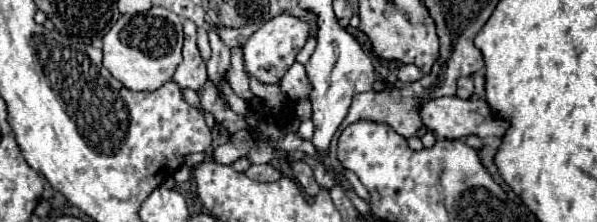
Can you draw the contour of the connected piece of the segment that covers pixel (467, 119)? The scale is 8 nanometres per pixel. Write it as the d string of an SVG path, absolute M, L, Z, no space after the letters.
M440 97L440 99L430 99L426 103L422 103L420 107L420 119L422 123L438 137L444 139L462 139L468 135L478 135L478 137L502 137L508 123L506 121L498 121L492 117L488 103L484 99L458 99L458 97Z

